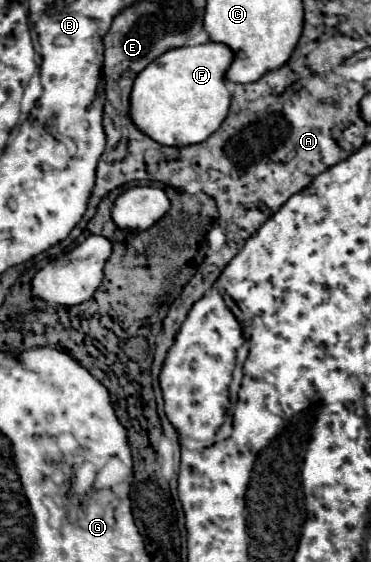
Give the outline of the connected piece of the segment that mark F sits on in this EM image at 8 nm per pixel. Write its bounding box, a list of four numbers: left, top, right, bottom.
[129,43,233,147]

